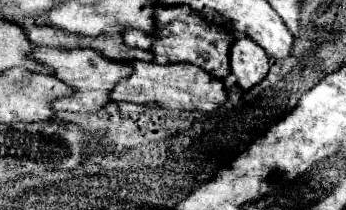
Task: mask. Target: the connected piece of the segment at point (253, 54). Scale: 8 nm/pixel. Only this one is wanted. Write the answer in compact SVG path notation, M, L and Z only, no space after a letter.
M240 37L230 49L230 69L238 77L238 87L250 91L268 75L268 55L250 37Z

